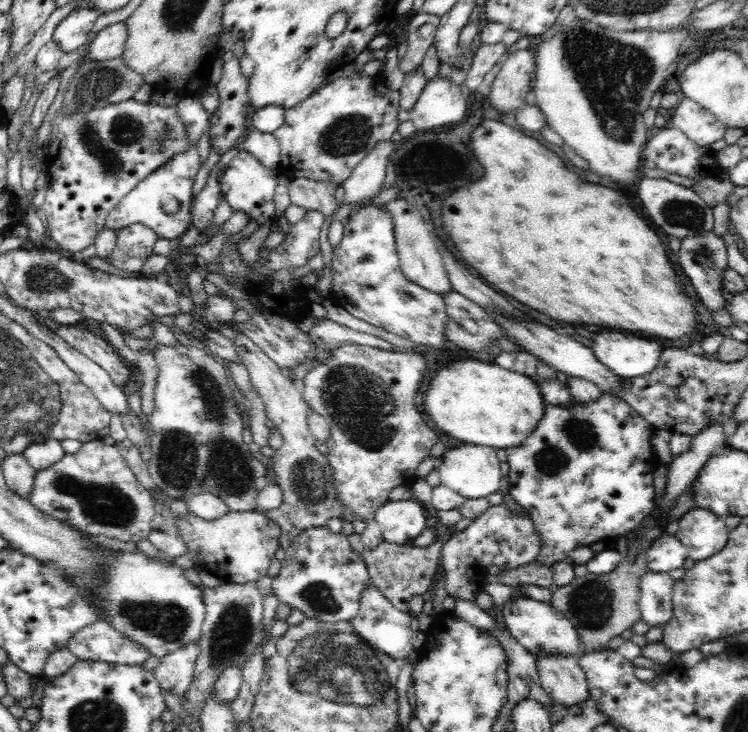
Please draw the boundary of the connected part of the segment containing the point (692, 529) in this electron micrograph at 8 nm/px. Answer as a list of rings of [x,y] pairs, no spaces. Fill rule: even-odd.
[[[695,508],[682,515],[679,521],[680,528],[675,537],[686,546],[692,560],[706,560],[726,546],[730,530],[724,518]]]

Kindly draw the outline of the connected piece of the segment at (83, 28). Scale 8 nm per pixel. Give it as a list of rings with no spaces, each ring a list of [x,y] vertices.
[[[94,9],[74,10],[56,27],[53,41],[64,53],[69,53],[85,44],[90,30],[98,17]]]

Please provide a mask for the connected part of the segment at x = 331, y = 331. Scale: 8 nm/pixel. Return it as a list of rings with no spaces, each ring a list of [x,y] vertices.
[[[326,318],[314,324],[308,330],[307,335],[310,337],[310,341],[316,345],[317,350],[333,351],[345,344],[360,344],[384,351],[392,351],[390,343],[376,336],[352,330]]]

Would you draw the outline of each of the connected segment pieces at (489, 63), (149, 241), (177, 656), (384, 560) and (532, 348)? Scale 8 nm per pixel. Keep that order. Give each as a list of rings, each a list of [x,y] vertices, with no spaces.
[[[502,41],[498,44],[486,45],[486,47],[479,46],[474,50],[472,64],[466,71],[465,78],[469,90],[476,90],[478,84],[482,82],[482,78],[486,76],[492,66],[498,64],[508,50],[511,49],[507,49],[507,46]]]
[[[136,222],[116,231],[117,245],[110,257],[110,266],[118,270],[139,272],[147,258],[154,255],[153,249],[159,236],[153,228]]]
[[[198,640],[188,642],[182,648],[176,648],[161,659],[161,664],[153,670],[163,690],[170,694],[183,696],[192,682],[195,664],[200,654]]]
[[[383,540],[376,548],[364,546],[361,557],[368,567],[372,585],[394,605],[394,608],[408,612],[412,596],[421,596],[433,589],[434,579],[440,570],[440,550],[443,542],[443,540],[435,540],[430,546],[419,547]]]
[[[500,315],[494,317],[496,322],[499,322],[499,325],[505,330],[508,339],[514,342],[514,344],[524,346],[525,350],[530,354],[533,354],[542,362],[550,364],[552,368],[564,372],[567,376],[577,376],[588,382],[593,382],[601,388],[601,392],[610,392],[614,395],[616,388],[620,388],[618,376],[611,373],[606,366],[596,359],[594,353],[592,353],[592,347],[580,345],[580,343],[568,338],[568,336],[556,334],[552,328],[548,328],[544,324],[538,324],[538,322],[522,322],[522,320],[516,322],[516,320],[510,320],[510,318]]]

